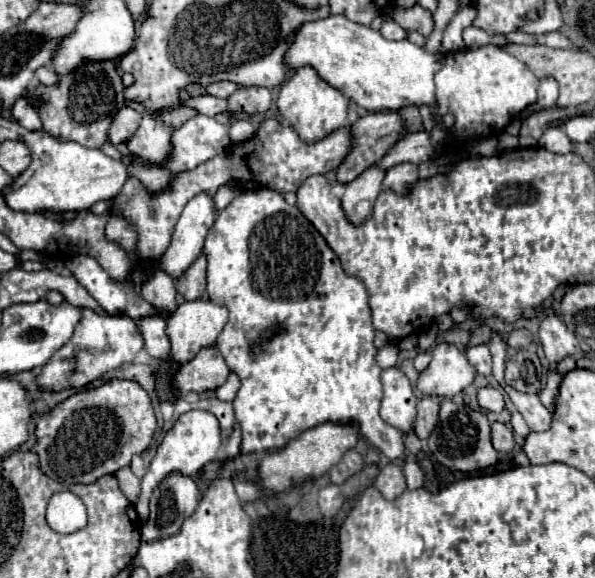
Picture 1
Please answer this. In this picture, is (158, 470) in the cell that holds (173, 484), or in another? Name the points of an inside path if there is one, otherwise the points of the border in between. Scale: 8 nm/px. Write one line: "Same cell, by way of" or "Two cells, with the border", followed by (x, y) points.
Two cells, with the border (144, 523), (149, 519), (149, 502), (154, 489), (168, 475), (171, 475), (171, 472), (178, 472), (192, 477)

